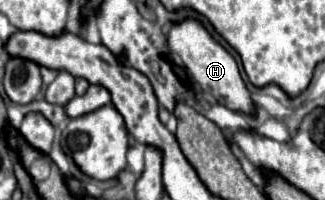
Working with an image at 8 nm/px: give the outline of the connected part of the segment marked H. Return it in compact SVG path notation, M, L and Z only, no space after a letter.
M186 20L182 24L172 24L170 34L168 34L168 46L170 46L172 56L188 68L190 76L200 86L206 100L212 100L230 110L238 110L242 114L254 116L256 112L254 102L240 78L236 60L206 32L206 28L198 20Z

